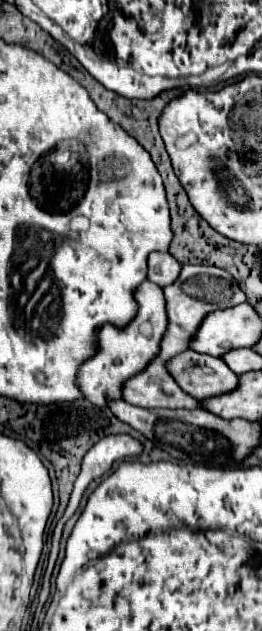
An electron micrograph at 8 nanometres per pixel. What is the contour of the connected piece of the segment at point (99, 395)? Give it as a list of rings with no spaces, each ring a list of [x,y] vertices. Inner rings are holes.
[[[142,282],[142,288],[138,288],[138,314],[126,330],[114,330],[114,326],[104,326],[98,332],[98,354],[84,362],[80,366],[78,384],[82,386],[82,392],[86,394],[86,400],[92,404],[104,408],[112,400],[122,398],[124,382],[142,370],[160,354],[160,340],[168,328],[168,316],[166,316],[166,298],[164,290],[154,282]]]

